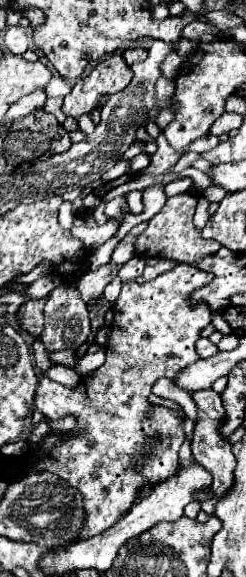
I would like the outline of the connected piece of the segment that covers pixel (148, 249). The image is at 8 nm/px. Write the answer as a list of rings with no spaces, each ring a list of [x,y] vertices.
[[[184,191],[180,195],[170,197],[166,201],[166,205],[162,207],[162,211],[156,213],[148,221],[148,227],[144,229],[144,233],[140,233],[136,237],[134,253],[146,261],[160,257],[160,259],[170,259],[170,261],[188,263],[188,265],[214,255],[220,249],[220,243],[212,241],[212,239],[204,239],[202,233],[192,223],[192,217],[196,213],[196,205],[198,205],[198,193],[194,193],[194,191]]]

